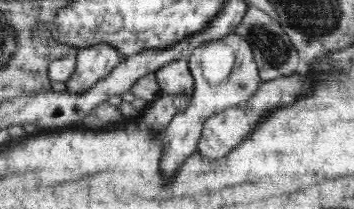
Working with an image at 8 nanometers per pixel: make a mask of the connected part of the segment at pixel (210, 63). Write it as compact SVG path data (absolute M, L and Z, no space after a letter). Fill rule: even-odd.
M232 32L223 38L203 42L187 58L191 75L194 78L194 91L184 111L178 111L163 131L163 160L161 168L165 176L173 176L183 160L197 149L201 138L203 122L217 114L219 110L237 106L249 100L259 88L259 68L255 65L253 51L249 43Z

